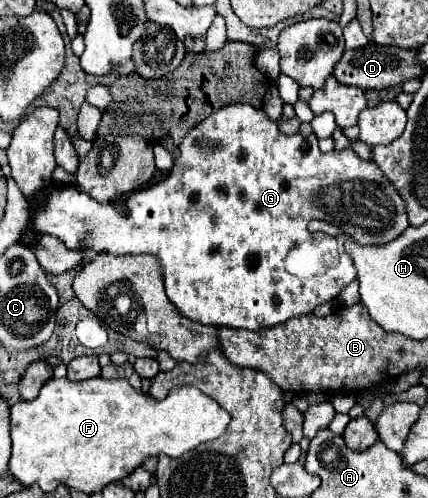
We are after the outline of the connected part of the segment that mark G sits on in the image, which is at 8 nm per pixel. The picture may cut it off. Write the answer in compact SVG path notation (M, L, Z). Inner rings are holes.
M244 103L226 105L220 111L214 111L212 115L208 115L208 119L200 121L178 145L178 155L176 155L176 161L174 161L170 175L164 181L150 185L150 189L144 187L144 189L132 193L124 203L108 203L108 205L100 205L92 197L76 191L76 187L72 187L72 185L64 187L64 189L52 189L46 195L46 199L34 207L32 223L34 223L34 229L38 233L52 235L52 237L60 239L70 249L80 249L80 239L86 239L88 247L96 253L100 253L100 251L108 251L112 255L154 253L162 263L166 295L184 317L200 321L204 325L220 325L220 327L224 325L224 327L248 329L248 331L258 331L260 327L274 327L274 325L284 323L292 317L298 317L302 313L312 313L320 303L334 299L342 291L344 285L354 281L356 279L356 267L354 267L352 257L348 255L348 251L344 247L346 239L354 239L360 245L386 245L388 241L396 239L410 225L408 215L406 215L406 207L404 207L404 199L400 199L400 193L396 191L396 187L392 187L392 183L380 171L380 167L376 167L376 163L360 159L350 147L344 151L330 151L324 155L322 151L318 151L318 137L314 133L308 137L302 137L300 133L282 135L278 131L276 123L270 121L262 109L254 109L252 105L244 105ZM312 219L326 221L326 223L338 227L340 233L336 237L326 235L326 233L316 237L308 231L308 223Z

